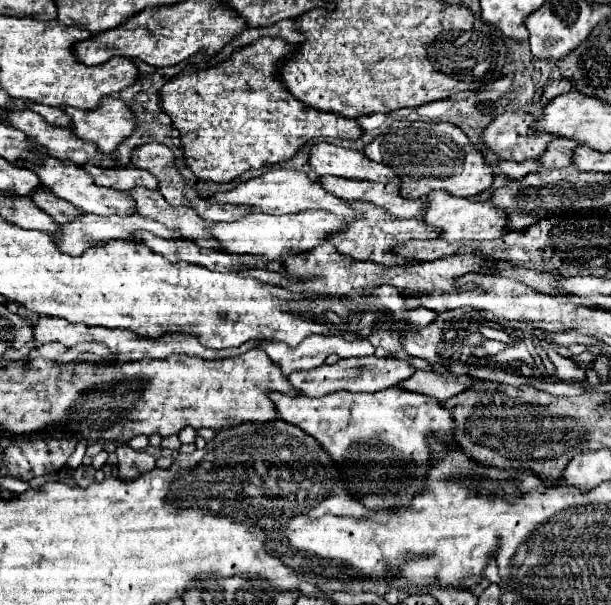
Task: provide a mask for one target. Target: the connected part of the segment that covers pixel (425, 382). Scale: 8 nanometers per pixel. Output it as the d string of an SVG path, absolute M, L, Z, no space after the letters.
M416 370L416 374L406 380L406 384L402 384L402 388L410 390L410 392L418 392L418 394L426 394L426 396L434 396L440 402L446 402L448 398L468 390L474 384L474 378L470 374L452 374L452 372L424 372L424 370Z

